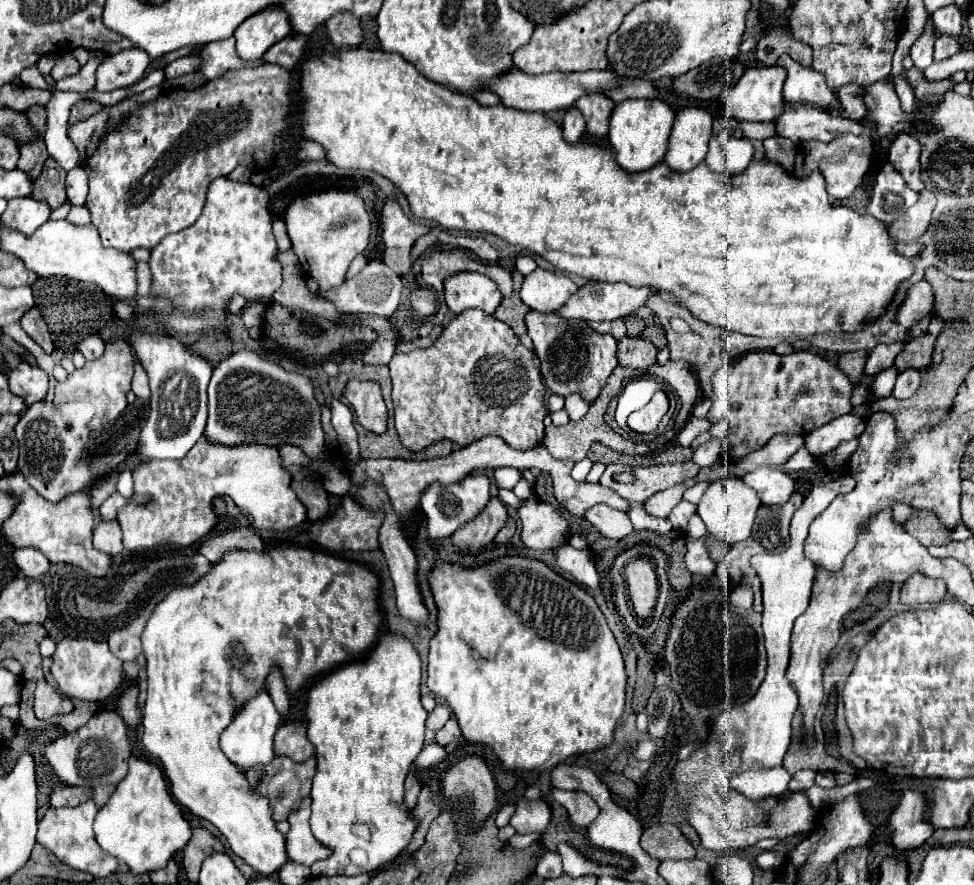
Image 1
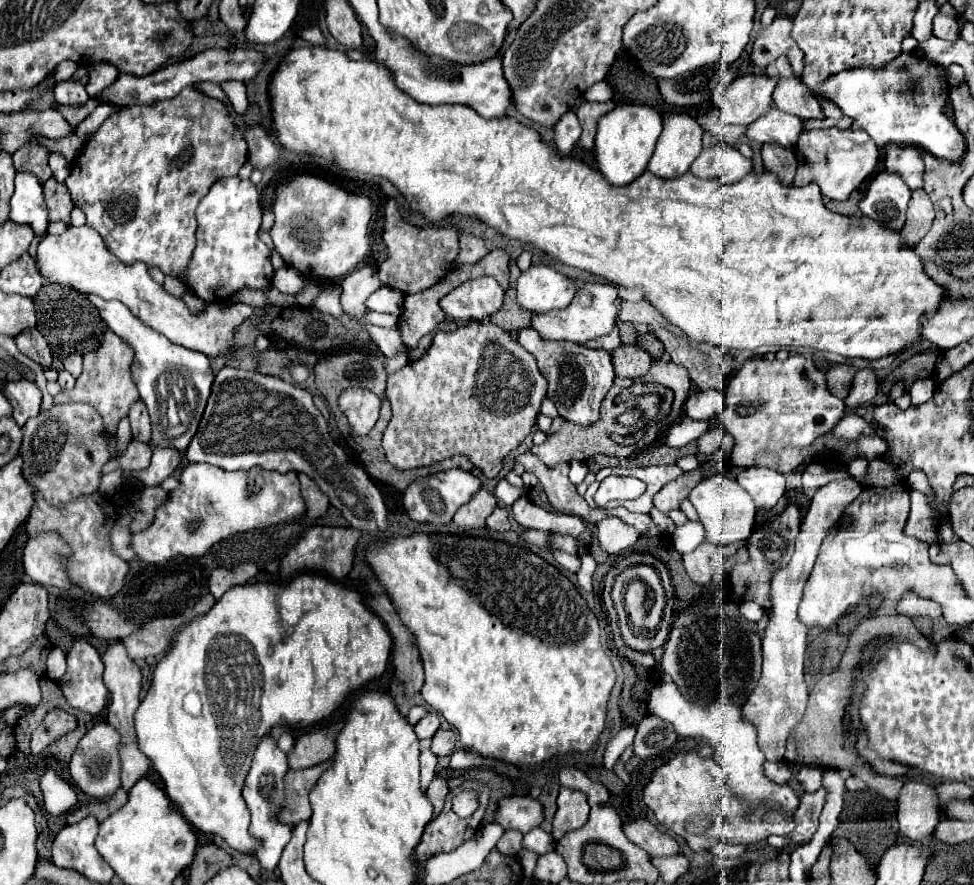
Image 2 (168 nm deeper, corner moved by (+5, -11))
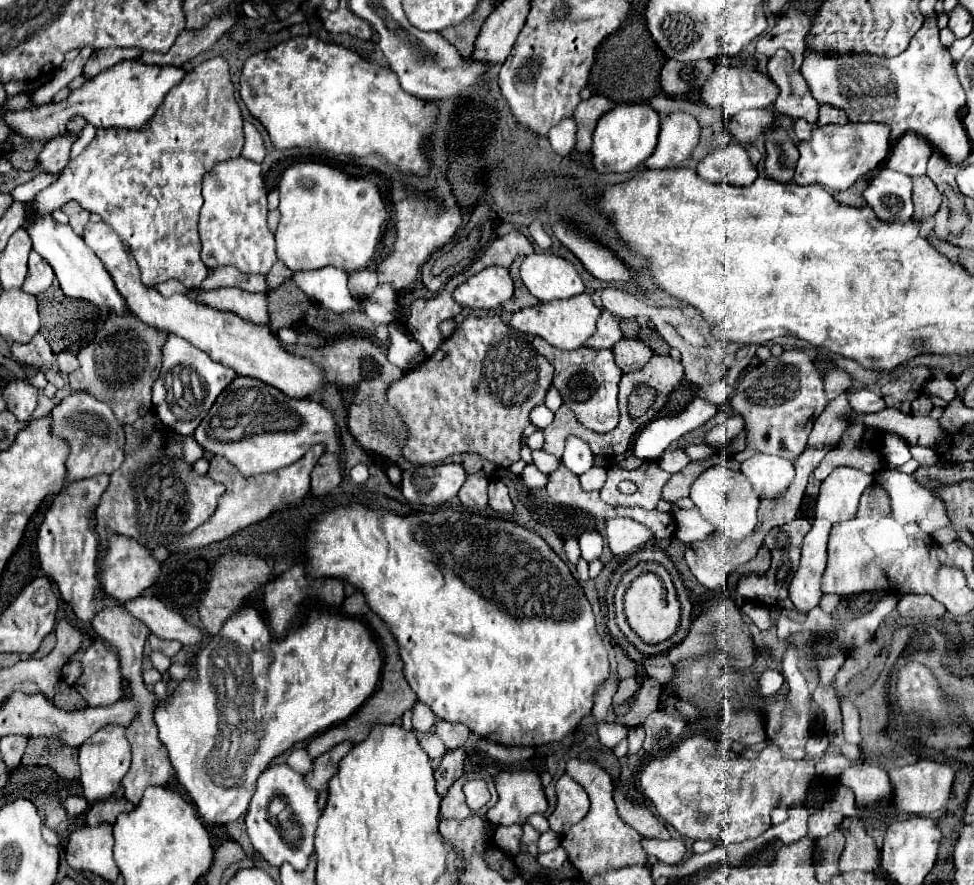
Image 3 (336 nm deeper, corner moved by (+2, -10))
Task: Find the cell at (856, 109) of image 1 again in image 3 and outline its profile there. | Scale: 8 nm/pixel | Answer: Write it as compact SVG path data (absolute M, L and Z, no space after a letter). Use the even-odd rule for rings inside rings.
M820 105L820 119L816 125L826 125L826 123L838 123L838 125L848 123L846 111L832 105Z

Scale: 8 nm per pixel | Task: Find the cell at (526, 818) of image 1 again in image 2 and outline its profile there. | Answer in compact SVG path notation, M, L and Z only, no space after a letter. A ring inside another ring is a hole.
M503 796L493 816L505 830L515 828L525 834L543 822L543 806L529 796Z

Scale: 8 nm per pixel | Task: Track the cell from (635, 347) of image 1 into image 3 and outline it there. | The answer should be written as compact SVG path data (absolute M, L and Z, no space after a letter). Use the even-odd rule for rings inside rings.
M620 339L612 351L616 357L616 365L622 369L622 373L642 369L654 355L640 339Z

